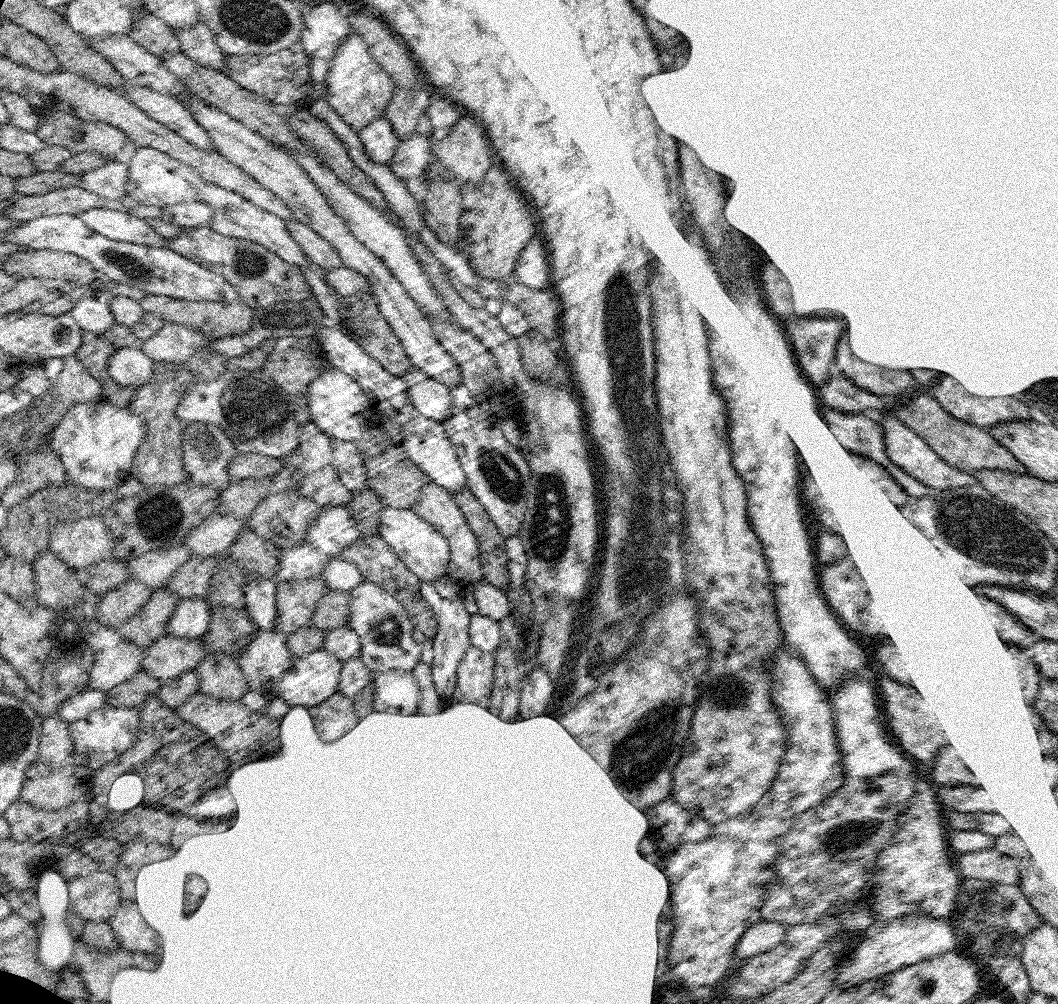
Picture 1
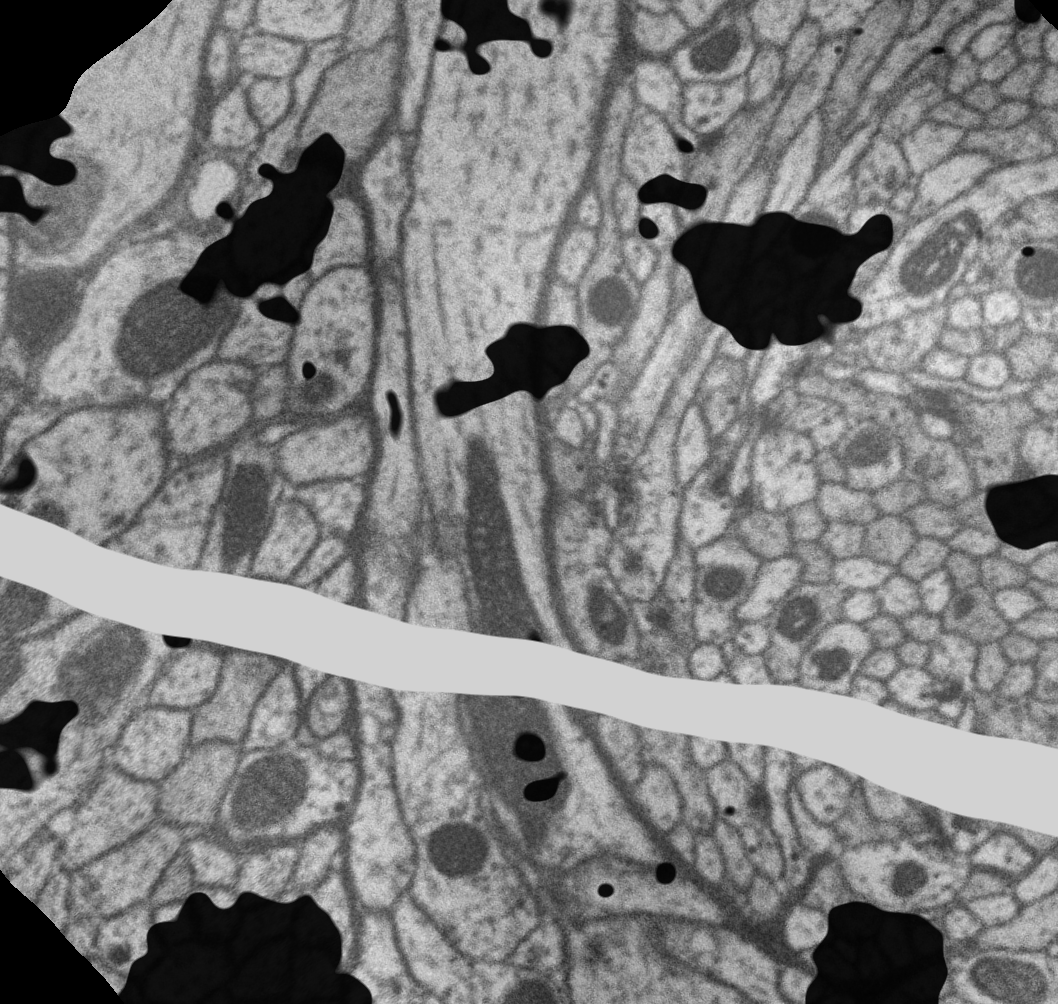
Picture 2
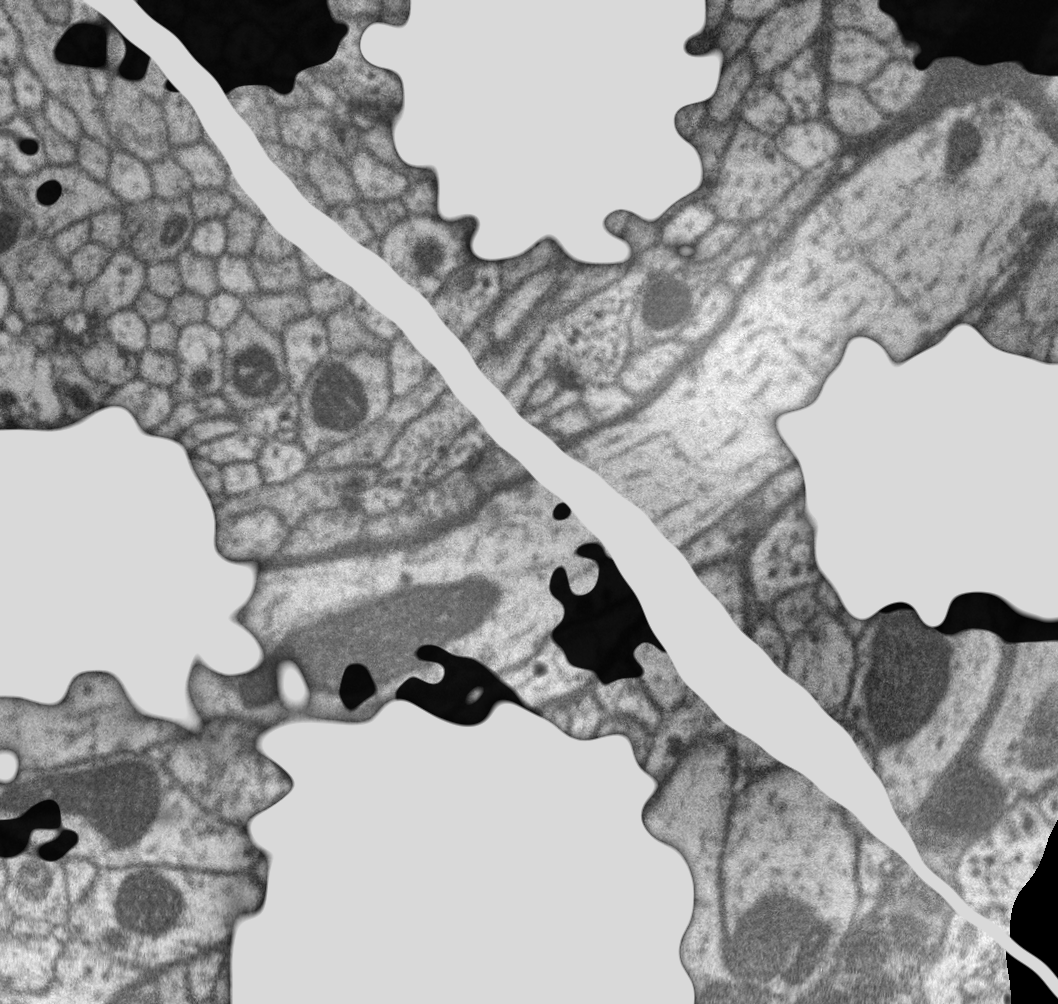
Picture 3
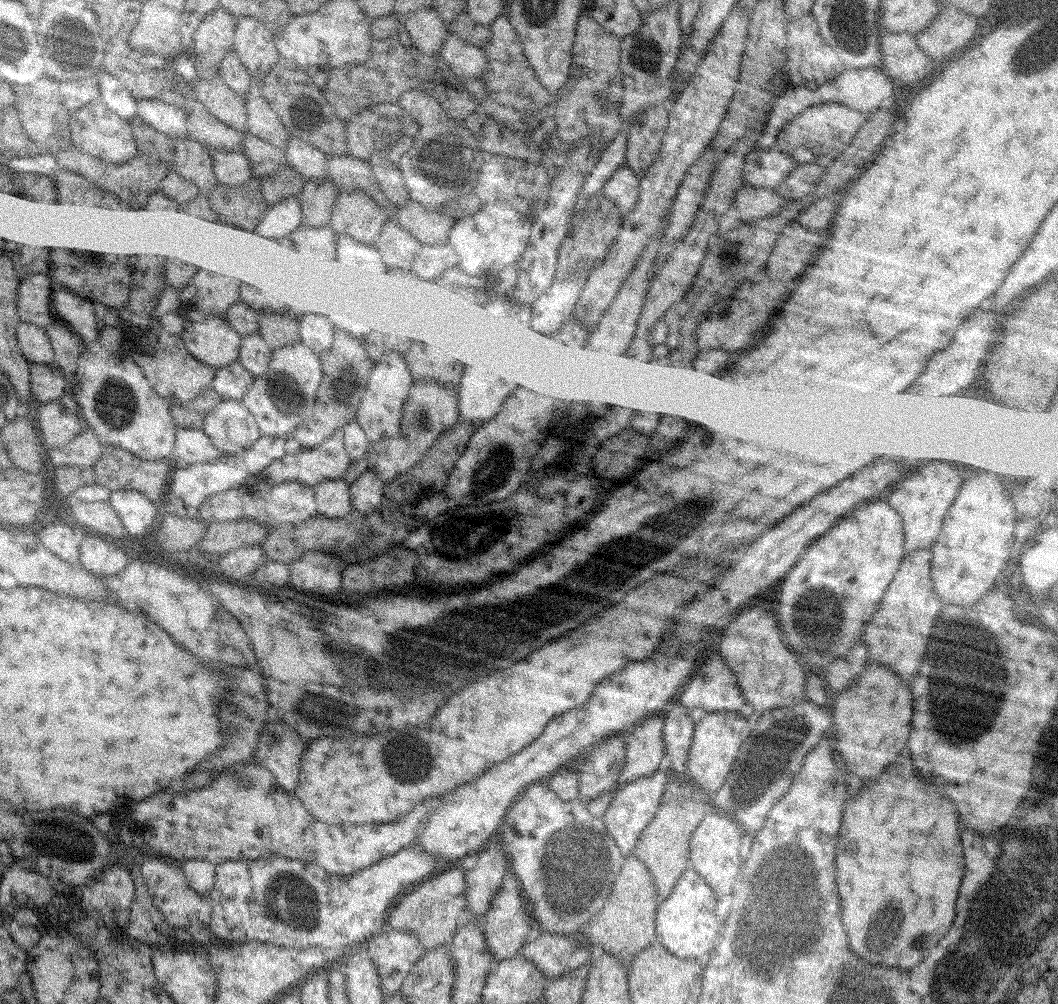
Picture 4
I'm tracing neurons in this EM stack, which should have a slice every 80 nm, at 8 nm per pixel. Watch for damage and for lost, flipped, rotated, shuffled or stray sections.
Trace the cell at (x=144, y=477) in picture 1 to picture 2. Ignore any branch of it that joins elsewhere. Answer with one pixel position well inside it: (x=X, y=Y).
(x=986, y=435)

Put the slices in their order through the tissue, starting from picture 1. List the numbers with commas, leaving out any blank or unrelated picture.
1, 4, 2, 3

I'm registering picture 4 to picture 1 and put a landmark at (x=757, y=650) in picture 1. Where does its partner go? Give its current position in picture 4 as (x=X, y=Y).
(x=448, y=766)

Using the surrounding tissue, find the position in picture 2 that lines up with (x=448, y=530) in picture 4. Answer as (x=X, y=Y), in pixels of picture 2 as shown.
(x=623, y=628)

